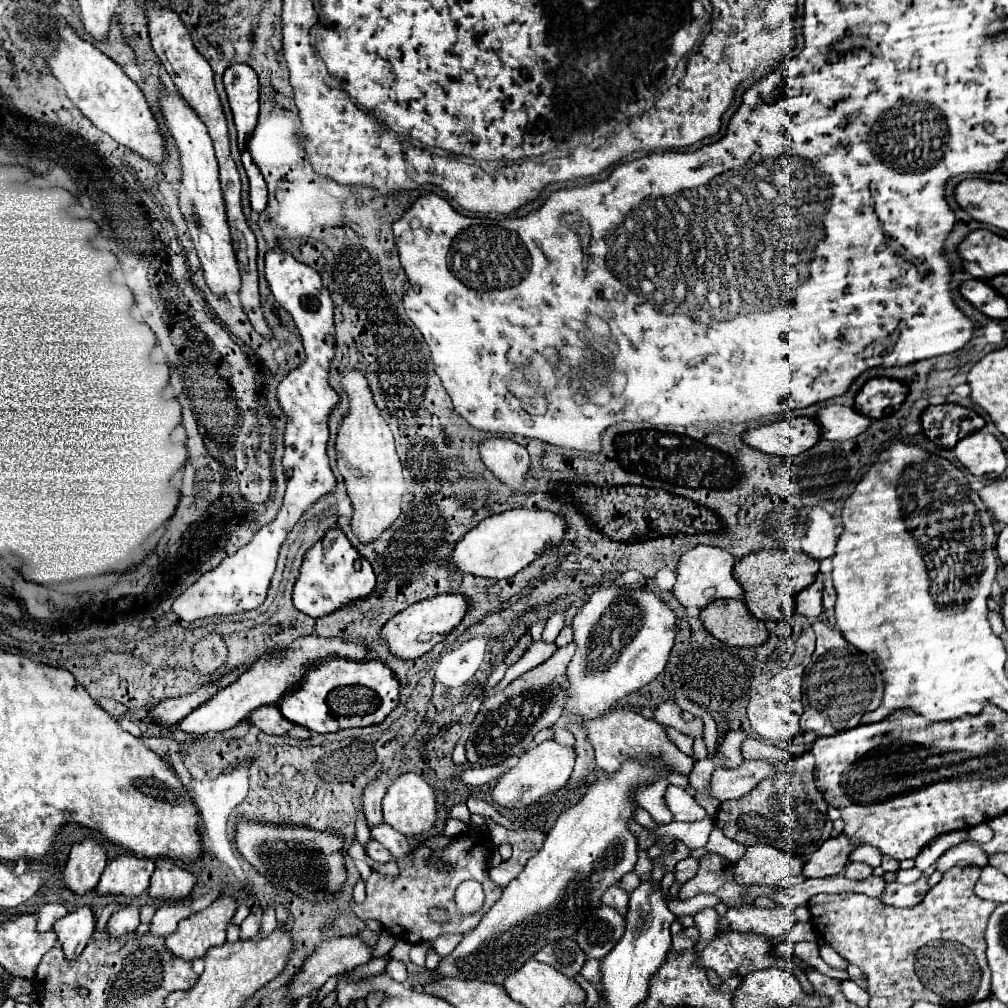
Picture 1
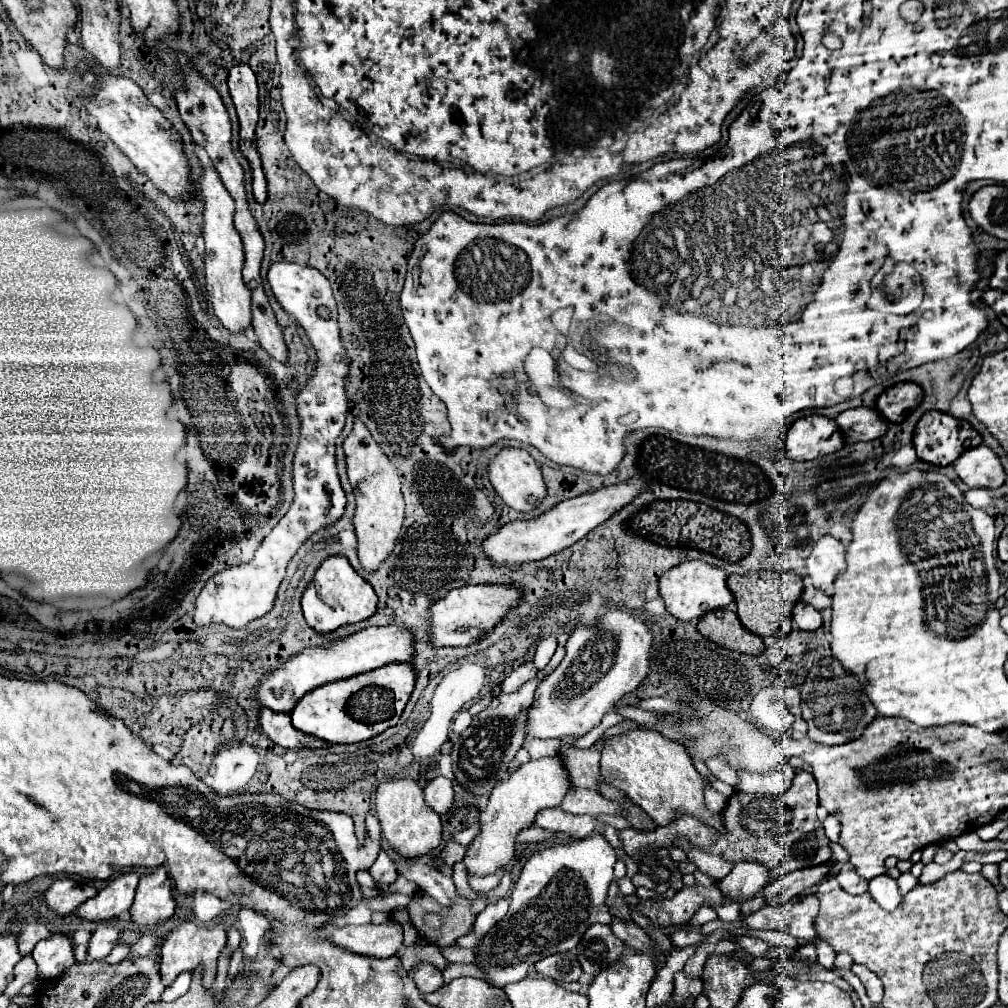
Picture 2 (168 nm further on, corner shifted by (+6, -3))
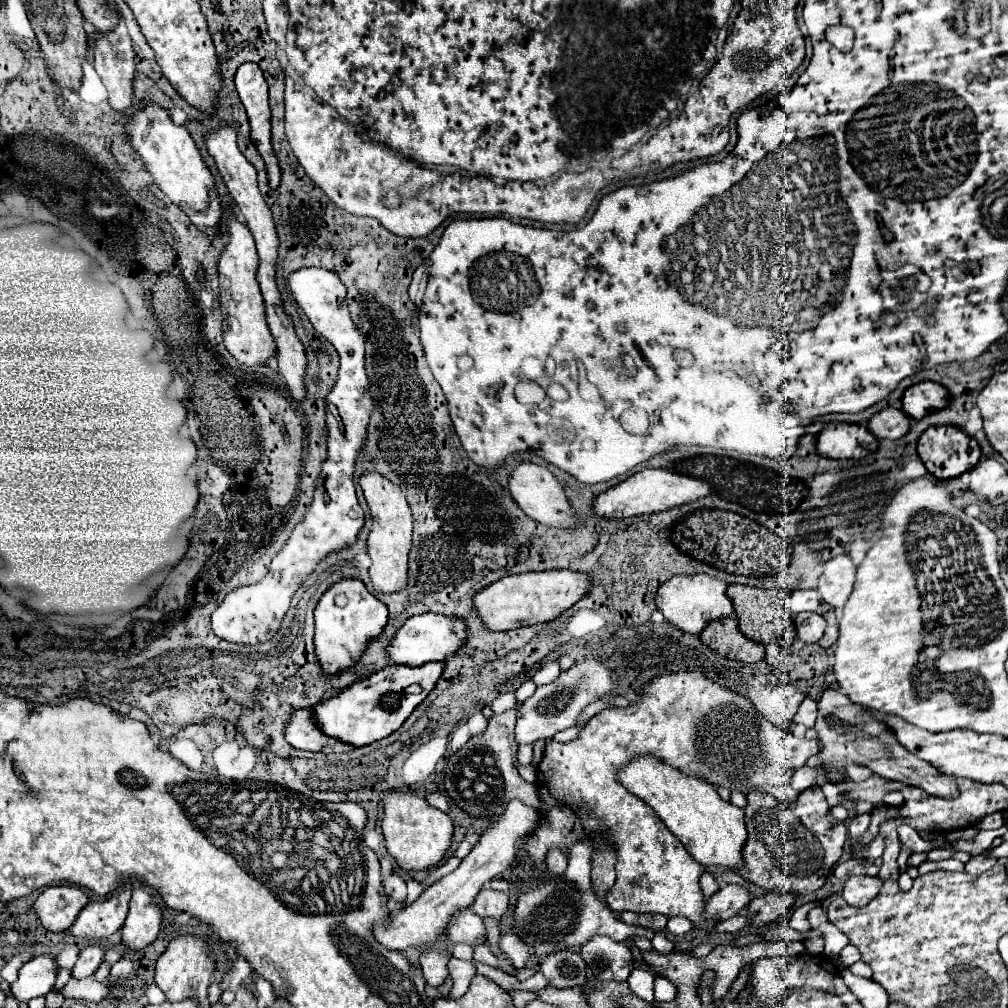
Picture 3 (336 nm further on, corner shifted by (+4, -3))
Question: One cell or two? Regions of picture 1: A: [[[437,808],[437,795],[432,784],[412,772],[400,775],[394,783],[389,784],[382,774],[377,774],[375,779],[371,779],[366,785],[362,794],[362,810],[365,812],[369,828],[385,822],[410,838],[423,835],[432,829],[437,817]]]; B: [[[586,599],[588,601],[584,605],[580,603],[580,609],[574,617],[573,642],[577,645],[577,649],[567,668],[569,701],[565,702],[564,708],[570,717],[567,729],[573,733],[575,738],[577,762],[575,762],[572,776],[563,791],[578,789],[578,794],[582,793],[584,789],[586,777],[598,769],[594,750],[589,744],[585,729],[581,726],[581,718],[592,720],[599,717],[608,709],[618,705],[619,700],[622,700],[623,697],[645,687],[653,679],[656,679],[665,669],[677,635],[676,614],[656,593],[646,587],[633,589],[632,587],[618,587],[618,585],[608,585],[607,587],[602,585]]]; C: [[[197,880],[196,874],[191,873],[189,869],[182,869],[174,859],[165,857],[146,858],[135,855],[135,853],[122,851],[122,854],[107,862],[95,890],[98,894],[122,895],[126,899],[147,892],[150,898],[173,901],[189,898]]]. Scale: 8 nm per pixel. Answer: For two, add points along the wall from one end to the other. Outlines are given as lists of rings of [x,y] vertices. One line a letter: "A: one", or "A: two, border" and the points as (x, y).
A: two, border (388, 784), (380, 802), (383, 821)
B: one
C: two, border (154, 859), (155, 869), (150, 875), (147, 891)

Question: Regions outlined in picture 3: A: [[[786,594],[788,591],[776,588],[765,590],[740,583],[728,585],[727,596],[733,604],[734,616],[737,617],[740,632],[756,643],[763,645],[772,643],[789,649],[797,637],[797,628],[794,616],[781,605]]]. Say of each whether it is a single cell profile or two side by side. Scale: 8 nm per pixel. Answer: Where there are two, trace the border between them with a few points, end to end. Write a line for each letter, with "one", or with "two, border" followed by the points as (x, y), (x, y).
A: one

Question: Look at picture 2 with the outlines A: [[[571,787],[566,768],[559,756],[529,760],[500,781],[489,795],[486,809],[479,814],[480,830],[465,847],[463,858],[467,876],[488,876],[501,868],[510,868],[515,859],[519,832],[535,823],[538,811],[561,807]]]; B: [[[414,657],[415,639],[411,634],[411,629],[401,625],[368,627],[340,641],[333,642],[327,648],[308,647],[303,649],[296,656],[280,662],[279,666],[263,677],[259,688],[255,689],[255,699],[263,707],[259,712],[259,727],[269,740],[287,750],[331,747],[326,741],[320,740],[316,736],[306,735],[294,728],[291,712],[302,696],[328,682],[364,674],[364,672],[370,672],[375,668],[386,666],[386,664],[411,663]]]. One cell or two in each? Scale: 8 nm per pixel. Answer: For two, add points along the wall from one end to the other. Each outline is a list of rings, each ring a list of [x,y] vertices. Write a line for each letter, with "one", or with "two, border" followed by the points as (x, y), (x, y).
A: one
B: two, border (263, 707), (268, 707), (273, 711), (287, 711), (290, 713)

